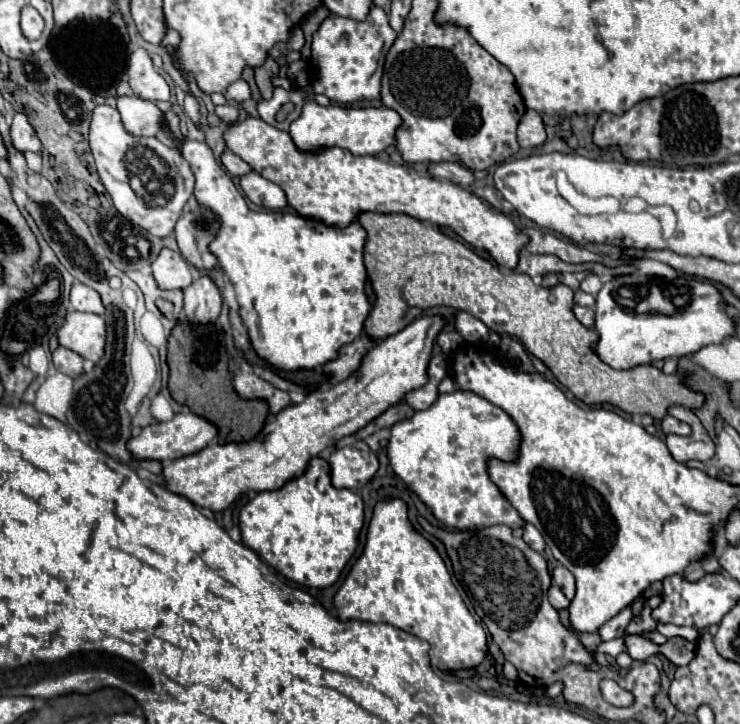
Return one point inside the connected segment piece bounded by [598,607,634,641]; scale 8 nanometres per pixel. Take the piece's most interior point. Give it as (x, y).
(616, 627)

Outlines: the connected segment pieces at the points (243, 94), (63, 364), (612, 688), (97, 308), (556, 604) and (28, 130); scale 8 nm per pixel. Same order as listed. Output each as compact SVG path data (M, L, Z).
M240 79L240 81L232 83L224 95L226 95L226 99L228 99L228 101L244 103L244 101L248 101L248 99L250 99L250 87L248 87L248 83L246 83L244 79Z
M58 347L58 349L52 353L52 363L54 363L54 367L56 367L60 373L70 375L72 379L74 379L74 377L80 377L80 375L84 373L84 369L82 369L84 359L82 359L78 353L74 353L74 351L66 349L66 347Z
M604 679L600 683L600 689L602 689L602 695L608 703L616 705L616 707L628 707L632 704L632 695L624 689L620 689L616 685L616 681L610 681L610 679Z
M74 283L72 291L70 291L70 303L76 311L82 313L98 313L104 315L104 303L100 293L96 293L92 287L84 285L84 283Z
M552 585L552 589L548 591L548 597L550 597L550 605L552 605L556 611L570 607L570 601L564 597L564 593L562 593L556 585Z
M16 113L14 121L12 121L12 143L18 151L40 151L42 143L34 131L34 127L30 125L28 117L24 113Z

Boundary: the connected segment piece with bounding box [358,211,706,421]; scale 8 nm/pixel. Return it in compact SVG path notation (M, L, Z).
M366 211L358 213L358 223L370 235L370 245L364 249L364 263L376 293L376 303L364 325L364 333L370 337L384 339L394 335L424 309L446 305L470 313L494 333L518 337L520 343L586 405L610 403L630 415L648 413L660 421L672 405L696 411L706 403L702 391L694 391L684 383L684 373L666 377L652 365L640 365L630 371L616 371L606 365L594 351L598 333L580 325L572 313L574 291L570 287L560 283L546 289L520 273L500 271L496 263L440 233L438 227L404 213L384 215Z

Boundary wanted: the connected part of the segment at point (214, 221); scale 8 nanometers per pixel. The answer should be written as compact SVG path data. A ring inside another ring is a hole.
M206 207L182 213L180 219L176 221L174 235L180 253L196 269L212 269L216 265L216 257L210 251L210 243L216 239L220 225L222 225L220 217ZM208 211L210 211L210 225L208 225Z

